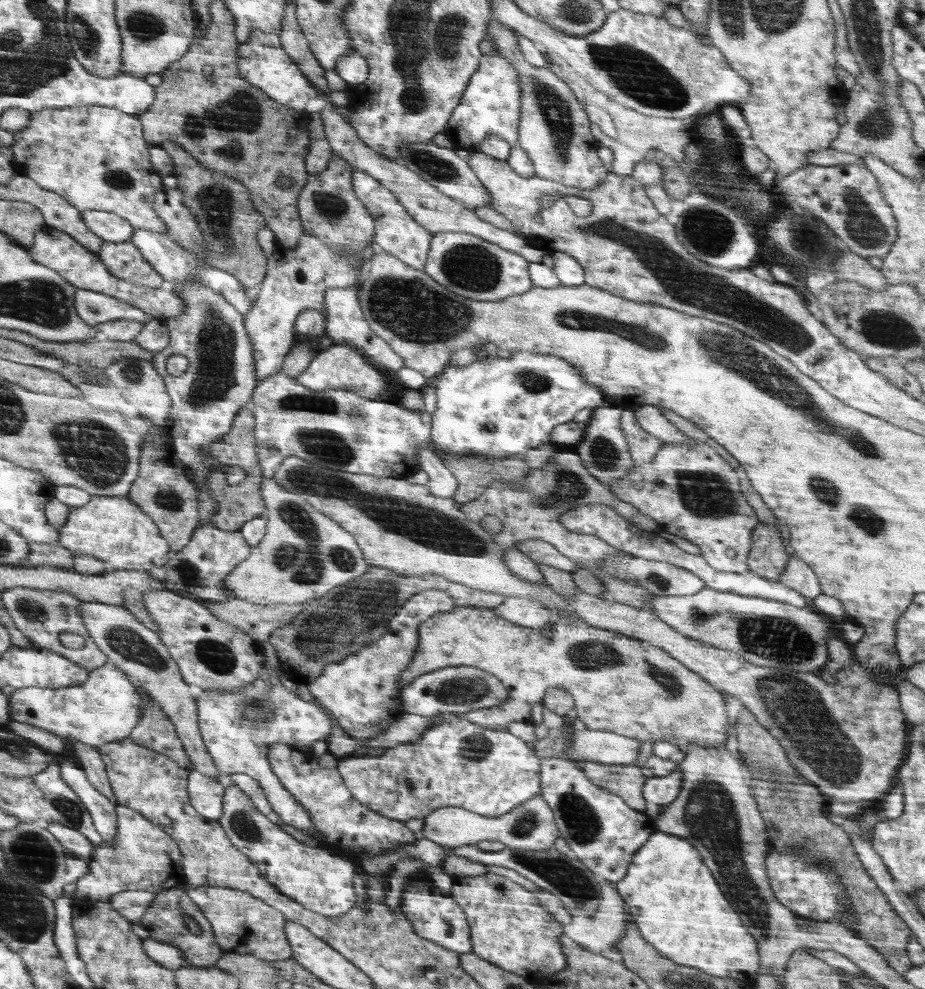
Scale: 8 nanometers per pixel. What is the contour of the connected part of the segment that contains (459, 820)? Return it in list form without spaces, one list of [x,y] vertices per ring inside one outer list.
[[[540,794],[498,817],[482,816],[460,807],[442,807],[433,810],[423,820],[422,836],[441,847],[456,848],[464,845],[477,845],[486,840],[499,840],[508,848],[547,850],[553,848],[555,841],[561,836],[553,810]]]

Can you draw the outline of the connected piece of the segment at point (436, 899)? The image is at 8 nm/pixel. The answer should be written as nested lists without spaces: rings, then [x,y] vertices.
[[[433,884],[431,886],[414,886],[404,889],[400,909],[412,922],[418,937],[429,939],[438,945],[458,954],[470,953],[473,950],[473,932],[466,919],[465,912],[450,895],[443,895]]]

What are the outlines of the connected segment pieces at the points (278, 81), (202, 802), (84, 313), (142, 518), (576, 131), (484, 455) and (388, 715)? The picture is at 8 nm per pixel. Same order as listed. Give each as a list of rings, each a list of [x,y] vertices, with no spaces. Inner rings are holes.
[[[272,31],[252,32],[248,42],[241,44],[239,69],[246,82],[257,86],[278,103],[307,114],[326,108],[326,95],[315,89],[283,50],[277,34]]]
[[[197,770],[189,778],[189,793],[198,812],[209,819],[220,820],[225,811],[226,786]]]
[[[78,289],[77,309],[81,317],[95,327],[120,319],[146,323],[154,318],[142,308],[95,290]]]
[[[94,496],[86,506],[71,510],[68,522],[60,527],[62,540],[59,543],[75,555],[93,554],[107,562],[113,570],[162,572],[169,560],[178,554],[171,549],[170,541],[161,534],[154,518],[136,504],[130,496]]]
[[[491,19],[487,24],[486,37],[493,38],[494,51],[498,52],[506,62],[512,63],[519,74],[519,83],[522,86],[523,94],[519,138],[521,147],[532,161],[535,175],[562,183],[566,189],[576,188],[590,191],[598,189],[601,182],[609,176],[610,169],[601,161],[600,154],[598,154],[598,150],[602,146],[594,139],[590,131],[591,120],[588,120],[588,115],[580,108],[580,104],[576,102],[576,98],[574,98],[572,90],[568,88],[568,84],[550,69],[546,67],[537,68],[525,59],[524,52],[518,46],[517,32],[511,26],[506,26],[495,19]]]
[[[520,351],[512,352],[508,359],[496,357],[490,361],[487,357],[482,359],[477,357],[475,361],[464,367],[447,365],[432,379],[405,366],[397,370],[394,376],[408,389],[421,390],[426,384],[434,383],[437,406],[432,416],[432,442],[438,457],[472,457],[480,460],[523,457],[530,450],[538,448],[540,444],[548,443],[552,428],[574,420],[578,410],[596,409],[608,402],[602,391],[594,388],[570,361],[553,354]]]
[[[432,589],[415,594],[402,605],[401,610],[389,622],[385,636],[366,645],[359,652],[347,656],[345,660],[326,666],[324,672],[321,672],[321,677],[307,685],[312,698],[317,700],[323,708],[329,710],[329,713],[335,718],[335,723],[349,737],[356,739],[361,744],[355,750],[354,756],[366,756],[366,749],[369,748],[367,742],[372,741],[374,737],[380,737],[386,729],[392,726],[393,722],[406,713],[399,710],[402,690],[399,686],[399,678],[404,676],[406,670],[410,668],[410,661],[417,653],[417,646],[420,644],[420,626],[436,614],[450,612],[455,607],[454,599],[444,590]]]

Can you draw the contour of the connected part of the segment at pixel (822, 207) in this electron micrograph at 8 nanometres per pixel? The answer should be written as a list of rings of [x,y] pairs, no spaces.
[[[841,164],[836,166],[806,165],[788,176],[781,177],[778,187],[786,198],[795,200],[792,208],[808,211],[827,224],[841,240],[843,248],[869,258],[884,258],[899,237],[897,220],[880,190],[880,183],[866,166]]]

